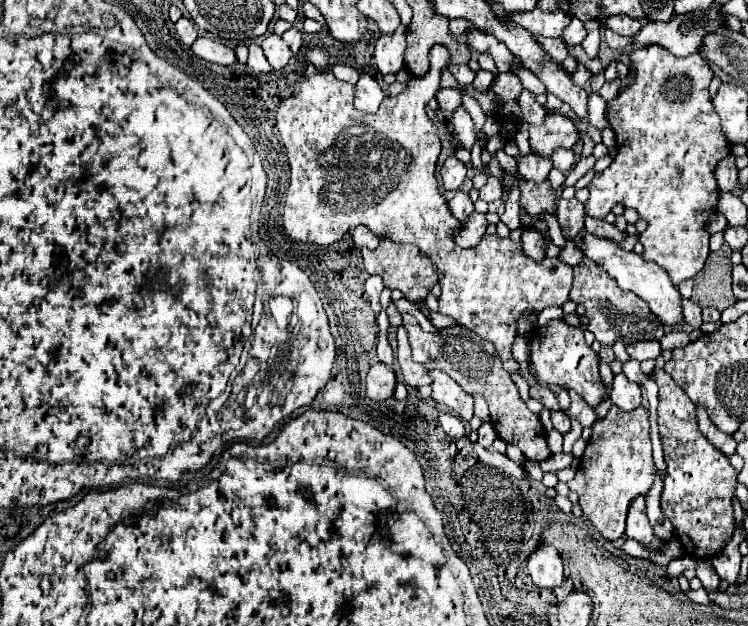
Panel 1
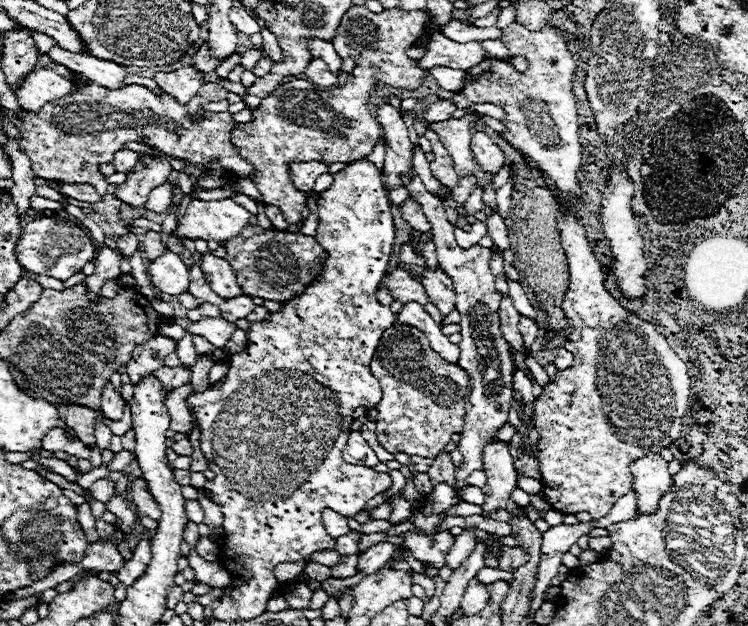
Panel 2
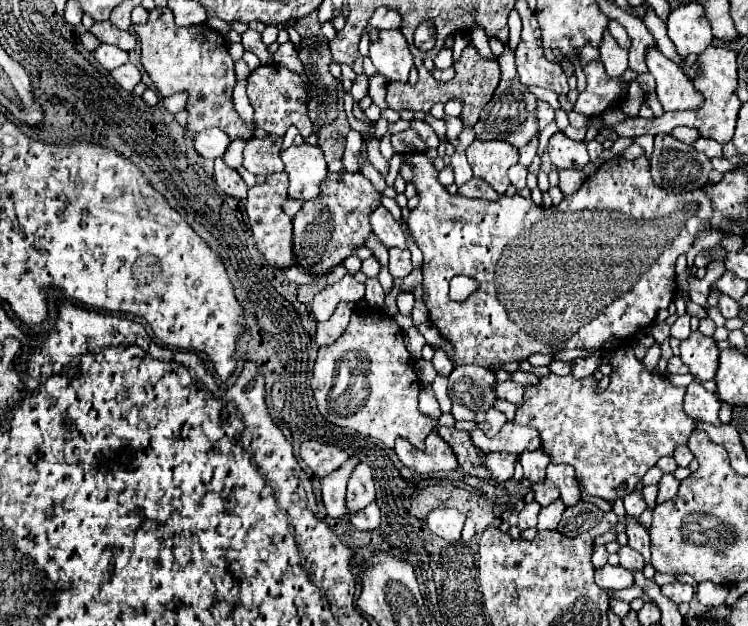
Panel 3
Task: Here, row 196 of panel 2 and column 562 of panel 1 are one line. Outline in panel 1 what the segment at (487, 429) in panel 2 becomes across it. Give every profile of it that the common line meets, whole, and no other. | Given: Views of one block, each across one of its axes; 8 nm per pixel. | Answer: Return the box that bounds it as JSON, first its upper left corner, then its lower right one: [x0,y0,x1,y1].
[552,412,570,434]

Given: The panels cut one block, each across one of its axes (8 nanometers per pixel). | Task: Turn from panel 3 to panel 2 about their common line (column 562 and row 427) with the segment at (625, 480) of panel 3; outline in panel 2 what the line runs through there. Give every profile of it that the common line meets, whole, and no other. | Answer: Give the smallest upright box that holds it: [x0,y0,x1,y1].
[370,324,470,458]

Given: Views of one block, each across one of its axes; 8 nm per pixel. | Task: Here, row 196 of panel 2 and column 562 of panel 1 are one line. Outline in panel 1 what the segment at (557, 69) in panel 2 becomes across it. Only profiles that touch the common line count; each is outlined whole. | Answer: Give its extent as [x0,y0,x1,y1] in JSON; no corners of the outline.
[528,546,562,588]

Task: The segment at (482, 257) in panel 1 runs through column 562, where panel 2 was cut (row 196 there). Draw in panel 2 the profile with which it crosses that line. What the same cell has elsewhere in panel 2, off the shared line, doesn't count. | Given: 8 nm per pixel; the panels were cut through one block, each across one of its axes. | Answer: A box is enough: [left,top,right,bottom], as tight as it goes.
[232,6,430,224]

